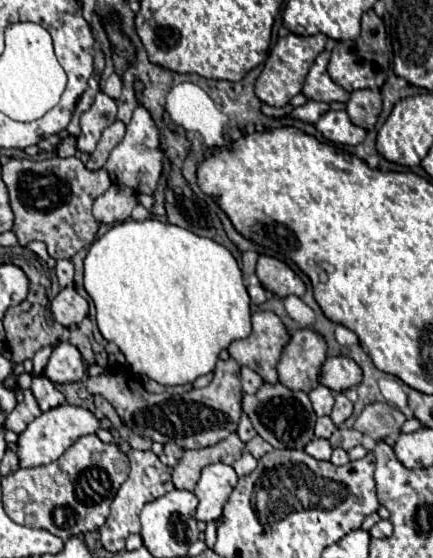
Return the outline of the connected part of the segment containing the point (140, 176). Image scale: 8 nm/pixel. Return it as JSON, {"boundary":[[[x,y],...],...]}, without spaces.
{"boundary":[[[137,106],[131,122],[127,124],[125,138],[111,150],[105,170],[109,172],[115,184],[123,184],[133,188],[139,194],[153,194],[159,186],[159,178],[163,172],[163,150],[161,150],[161,132],[151,112],[145,106]]]}

